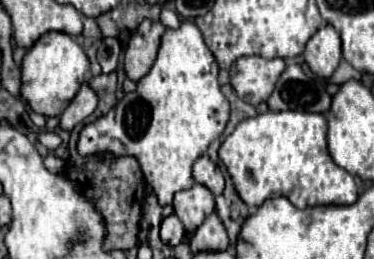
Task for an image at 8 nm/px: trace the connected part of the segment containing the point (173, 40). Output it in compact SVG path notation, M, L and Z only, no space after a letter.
M182 23L178 29L166 29L162 35L162 45L152 69L138 81L136 91L126 93L116 107L112 107L106 115L88 123L78 137L78 153L80 155L102 155L110 153L114 157L132 155L138 159L146 183L154 189L158 203L172 205L172 197L176 191L190 189L194 185L192 179L192 163L206 153L208 145L224 131L230 115L228 99L220 91L218 83L218 65L210 49L202 39L200 29L194 23Z

